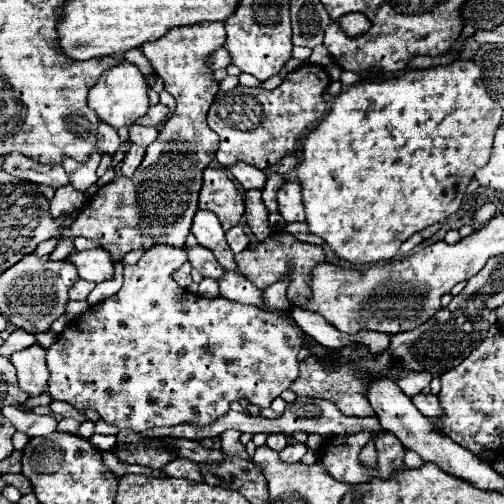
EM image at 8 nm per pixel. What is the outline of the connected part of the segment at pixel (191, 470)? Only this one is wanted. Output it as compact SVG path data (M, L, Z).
M177 457L173 461L169 461L163 471L169 475L169 477L183 477L183 479L191 479L191 481L197 481L197 483L203 483L203 475L199 475L199 467L195 461L191 459L183 459L183 457Z

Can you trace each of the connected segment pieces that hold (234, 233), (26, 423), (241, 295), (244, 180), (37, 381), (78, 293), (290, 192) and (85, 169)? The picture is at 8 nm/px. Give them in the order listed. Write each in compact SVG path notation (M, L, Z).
M237 225L237 227L227 231L227 243L229 243L233 253L241 253L249 247L249 235L243 231L241 225Z
M3 407L1 413L13 423L17 431L27 433L29 437L39 437L39 435L49 435L51 431L57 429L55 417L41 417L31 411L23 411L19 407Z
M225 271L223 277L217 283L219 283L223 299L231 299L231 301L237 301L237 303L247 303L247 305L263 307L265 311L273 311L273 307L267 307L263 303L263 291L257 289L241 273L237 273L237 271Z
M235 163L235 165L227 165L227 169L231 171L231 175L243 185L245 191L249 189L263 189L267 183L267 177L261 169L247 165L247 163Z
M35 343L33 347L27 347L11 357L11 363L17 369L19 387L23 391L27 391L31 397L41 395L43 387L47 385L47 379L49 379L45 353L47 351L39 343Z
M79 279L79 281L77 281L73 287L71 287L71 291L69 291L69 297L71 297L73 301L81 301L81 299L87 299L87 295L93 291L93 287L95 287L95 283Z
M285 183L277 191L277 203L279 203L279 213L281 213L281 217L287 223L305 221L305 211L303 211L303 199L301 199L299 183Z
M93 151L83 163L79 163L77 159L63 159L63 167L67 171L67 175L71 177L71 185L79 191L87 191L91 185L95 185L97 181L97 165L101 161L101 155L97 151Z

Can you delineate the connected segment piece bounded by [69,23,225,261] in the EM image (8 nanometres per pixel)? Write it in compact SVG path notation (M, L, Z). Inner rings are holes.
M199 23L171 29L165 37L139 47L155 73L163 79L165 91L175 97L177 109L159 131L157 139L145 149L145 157L133 179L113 181L101 187L91 203L81 209L81 215L69 227L69 235L83 235L91 241L99 241L111 253L113 261L137 249L137 227L153 227L153 233L167 233L165 241L173 247L185 245L193 215L199 209L197 199L203 171L213 161L219 145L217 133L207 125L207 111L219 91L219 81L215 81L213 69L207 67L207 59L215 49L223 47L223 43L223 23Z

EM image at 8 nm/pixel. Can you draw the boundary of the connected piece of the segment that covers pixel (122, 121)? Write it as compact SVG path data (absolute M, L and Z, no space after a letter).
M123 61L121 65L105 71L97 81L97 85L89 91L89 107L103 123L121 129L125 125L133 125L139 117L143 117L143 113L147 113L149 109L147 91L149 91L149 85L141 75L141 71L135 65Z

